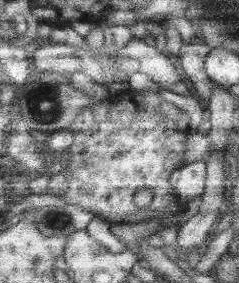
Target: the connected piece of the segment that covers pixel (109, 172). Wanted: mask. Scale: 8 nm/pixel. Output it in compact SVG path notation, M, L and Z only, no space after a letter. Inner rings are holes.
M120 86L114 90L114 96L108 100L110 102L110 112L104 122L96 122L94 110L86 108L82 110L80 118L74 120L74 124L68 128L74 134L72 146L64 154L56 154L50 150L50 158L54 162L68 160L68 182L60 198L68 206L76 206L86 210L88 214L96 214L102 220L108 220L110 224L126 224L126 226L136 226L136 224L160 224L164 220L178 218L180 214L186 212L184 200L178 198L176 190L172 188L172 174L180 168L184 168L184 156L188 150L188 138L190 138L190 116L182 110L178 110L174 104L164 102L160 94L156 92L134 92L126 86ZM140 188L152 190L154 204L150 208L136 208L134 204L134 194Z

